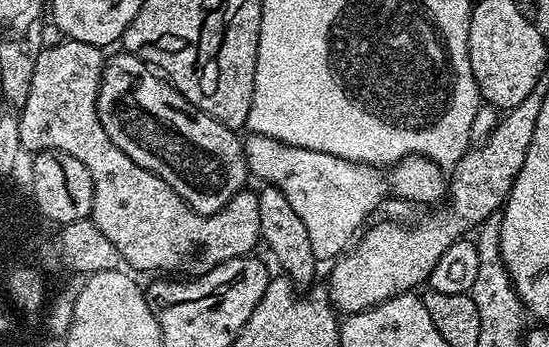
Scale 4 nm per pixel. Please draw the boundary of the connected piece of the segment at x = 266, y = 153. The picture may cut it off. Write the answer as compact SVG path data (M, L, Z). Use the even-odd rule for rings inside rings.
M248 134L243 152L247 158L247 170L254 178L256 175L263 179L259 181L285 193L290 207L297 212L297 217L301 217L319 261L334 261L344 254L368 222L366 219L382 208L388 196L406 199L412 205L435 205L446 196L449 186L444 168L424 155L406 155L390 168L390 179L386 170L371 167L368 163L354 163L345 157L333 157L333 153L317 153L317 149L285 145L264 135Z

